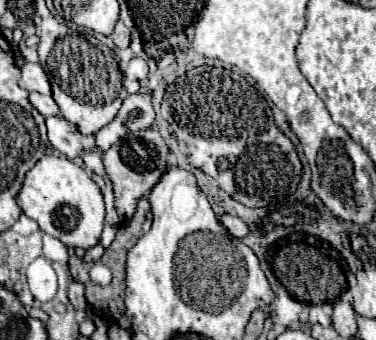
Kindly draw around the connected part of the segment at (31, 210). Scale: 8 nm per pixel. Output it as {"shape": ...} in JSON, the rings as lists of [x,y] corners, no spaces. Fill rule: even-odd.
{"shape":[[[45,155],[27,175],[23,191],[19,193],[21,211],[39,223],[41,231],[57,237],[67,247],[89,249],[99,243],[105,223],[105,203],[101,187],[87,175],[87,171],[67,157]]]}

